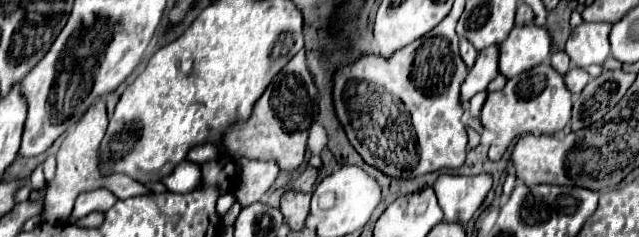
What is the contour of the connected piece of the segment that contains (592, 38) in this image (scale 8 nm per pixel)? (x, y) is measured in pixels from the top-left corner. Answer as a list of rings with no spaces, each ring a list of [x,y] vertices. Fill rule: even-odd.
[[[582,22],[578,28],[574,28],[566,42],[566,54],[570,56],[570,62],[578,68],[604,64],[604,60],[610,56],[610,28],[610,22]]]

